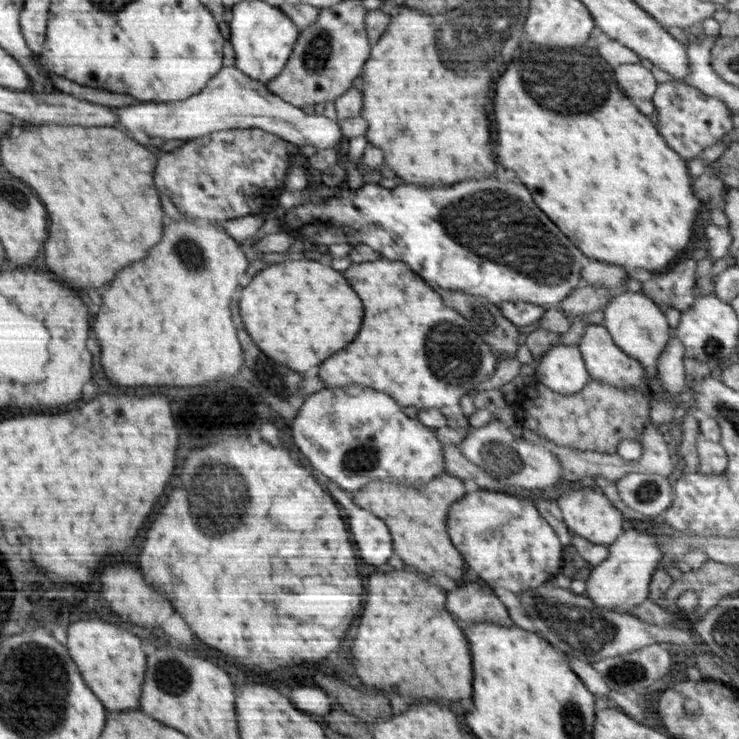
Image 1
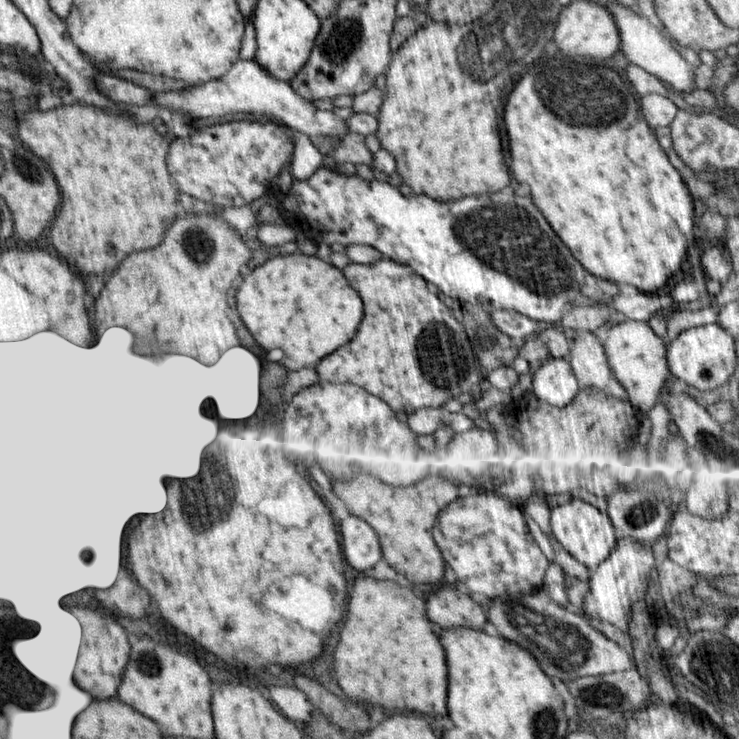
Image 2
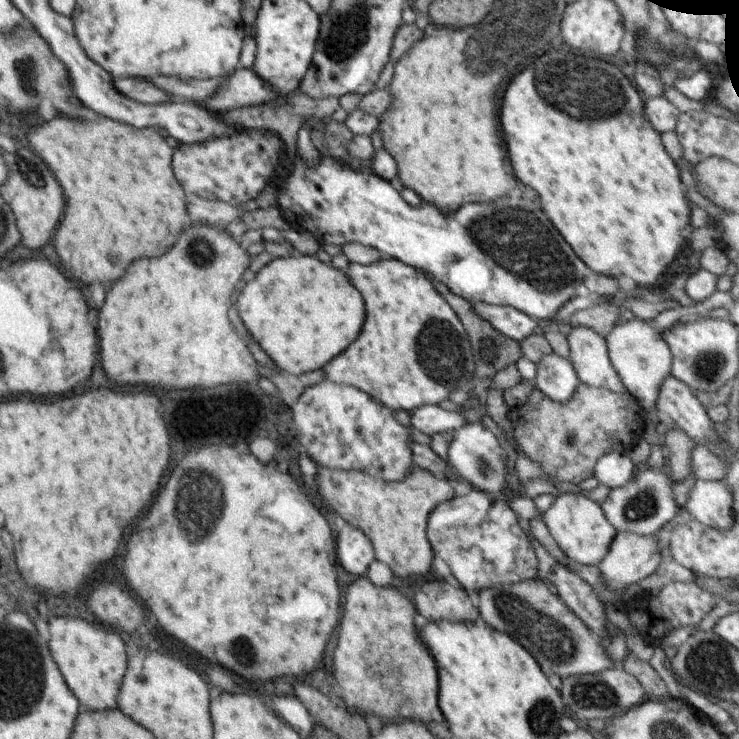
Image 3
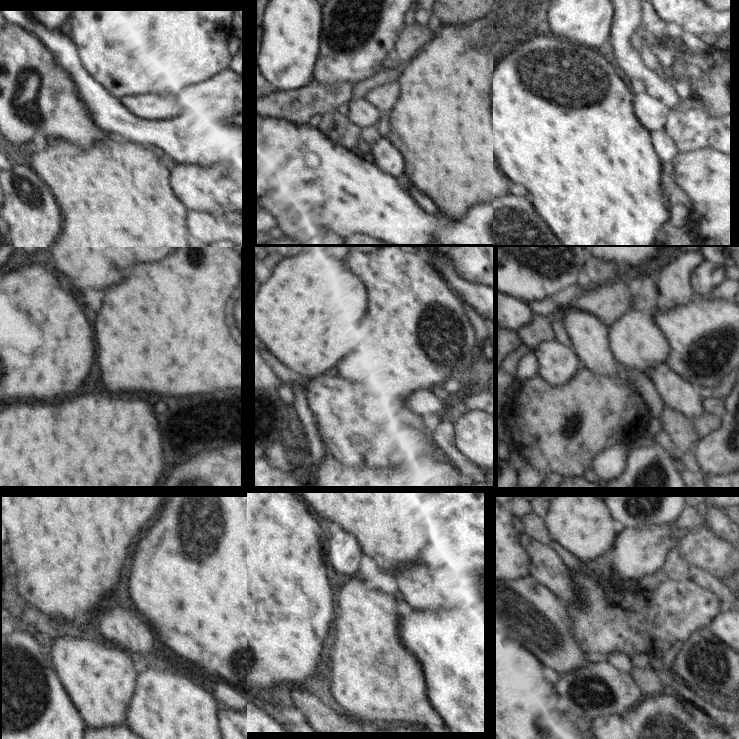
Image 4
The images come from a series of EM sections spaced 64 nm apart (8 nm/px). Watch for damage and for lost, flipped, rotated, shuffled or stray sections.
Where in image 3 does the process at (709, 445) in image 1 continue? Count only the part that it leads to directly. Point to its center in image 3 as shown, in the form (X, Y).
(709, 502)

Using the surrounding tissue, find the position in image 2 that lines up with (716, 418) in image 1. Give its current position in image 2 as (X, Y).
(705, 450)

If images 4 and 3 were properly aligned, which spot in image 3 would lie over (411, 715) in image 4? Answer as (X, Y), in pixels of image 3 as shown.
(417, 719)

